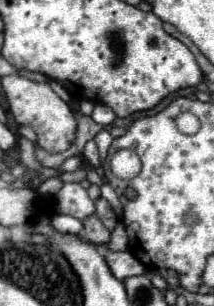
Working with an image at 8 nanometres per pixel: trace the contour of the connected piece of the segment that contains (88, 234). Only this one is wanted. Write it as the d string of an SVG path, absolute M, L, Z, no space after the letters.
M94 214L84 220L82 236L84 236L86 240L90 240L92 244L96 244L96 246L110 242L110 230L108 230L108 228L100 222L100 218L94 216Z

